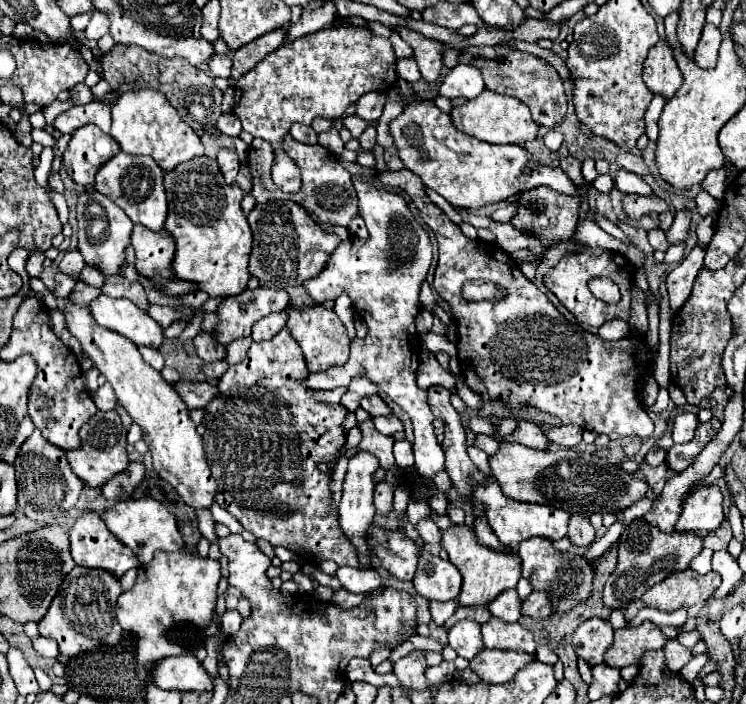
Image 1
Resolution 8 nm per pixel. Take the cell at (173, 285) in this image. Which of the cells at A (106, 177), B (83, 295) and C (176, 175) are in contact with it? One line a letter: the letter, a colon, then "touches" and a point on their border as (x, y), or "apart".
A: touches (148, 227)
B: apart
C: touches (172, 261)

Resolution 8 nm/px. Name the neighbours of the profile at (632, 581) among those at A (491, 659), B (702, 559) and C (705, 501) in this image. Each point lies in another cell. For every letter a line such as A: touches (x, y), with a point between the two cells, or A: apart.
A: apart
B: touches (695, 557)
C: touches (688, 531)

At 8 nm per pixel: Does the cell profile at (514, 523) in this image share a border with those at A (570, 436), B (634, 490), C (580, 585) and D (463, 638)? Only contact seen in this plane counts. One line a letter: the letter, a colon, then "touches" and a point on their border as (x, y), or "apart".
A: apart
B: touches (528, 501)
C: touches (533, 536)
D: apart

